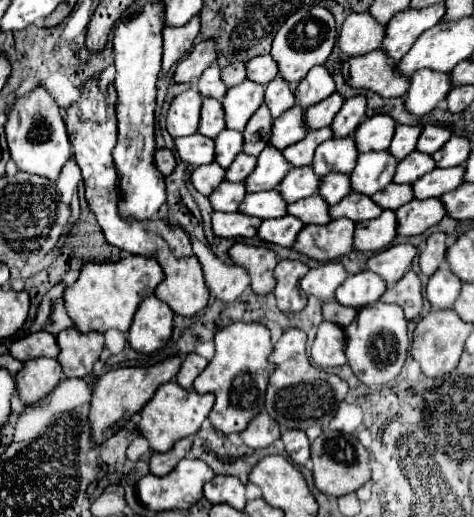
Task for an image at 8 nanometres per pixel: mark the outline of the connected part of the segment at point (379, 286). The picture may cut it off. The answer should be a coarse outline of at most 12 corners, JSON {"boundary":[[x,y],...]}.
{"boundary":[[366,270],[348,276],[336,300],[360,310],[380,300],[386,282]]}

